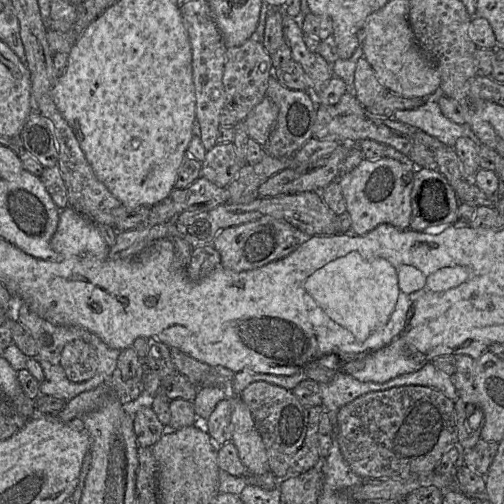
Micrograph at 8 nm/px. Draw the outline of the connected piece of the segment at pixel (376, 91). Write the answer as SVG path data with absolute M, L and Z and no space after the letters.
M364 56L357 61L354 87L357 100L367 110L382 101L388 93L392 93L381 85Z

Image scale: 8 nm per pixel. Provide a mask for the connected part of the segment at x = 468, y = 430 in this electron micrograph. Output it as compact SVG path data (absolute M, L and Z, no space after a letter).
M458 397L454 402L457 443L464 450L473 448L481 439L481 431L484 424L482 409L472 403L466 404Z

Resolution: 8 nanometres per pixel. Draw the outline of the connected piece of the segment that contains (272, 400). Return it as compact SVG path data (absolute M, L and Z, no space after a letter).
M256 381L249 384L240 394L248 406L256 428L263 440L270 471L278 478L299 475L313 467L319 467L322 461L319 453L318 427L324 409L320 406L304 406L291 390Z

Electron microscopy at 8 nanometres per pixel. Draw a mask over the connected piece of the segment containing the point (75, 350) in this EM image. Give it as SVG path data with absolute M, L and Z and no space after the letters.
M75 339L64 346L60 363L70 381L82 383L91 379L96 373L98 356L91 344Z

